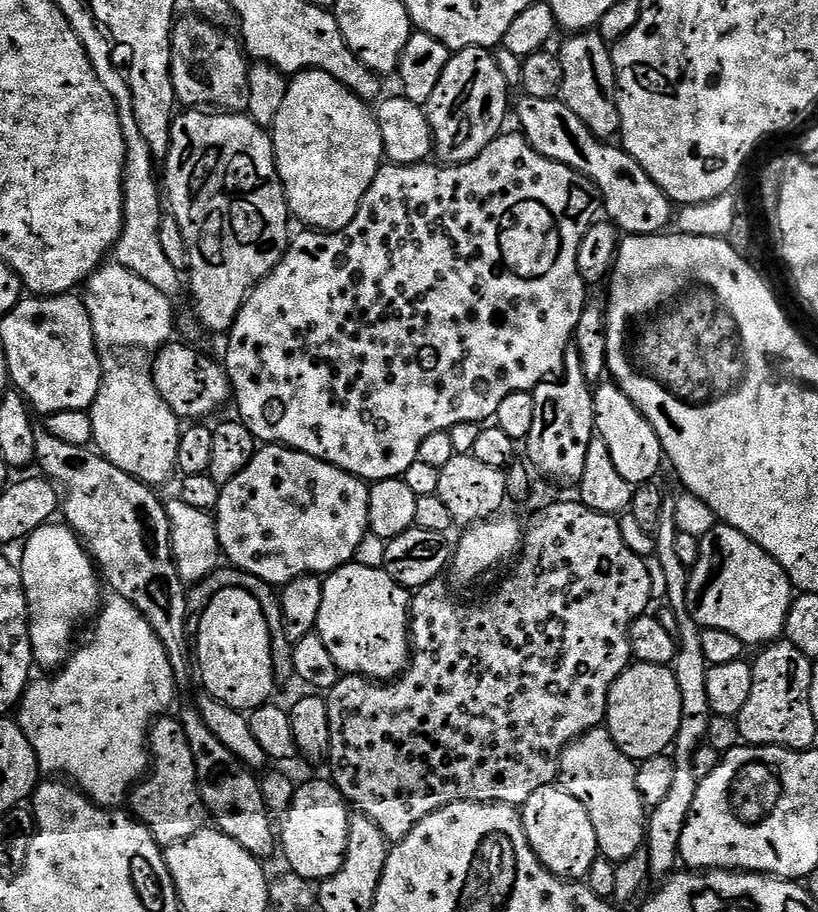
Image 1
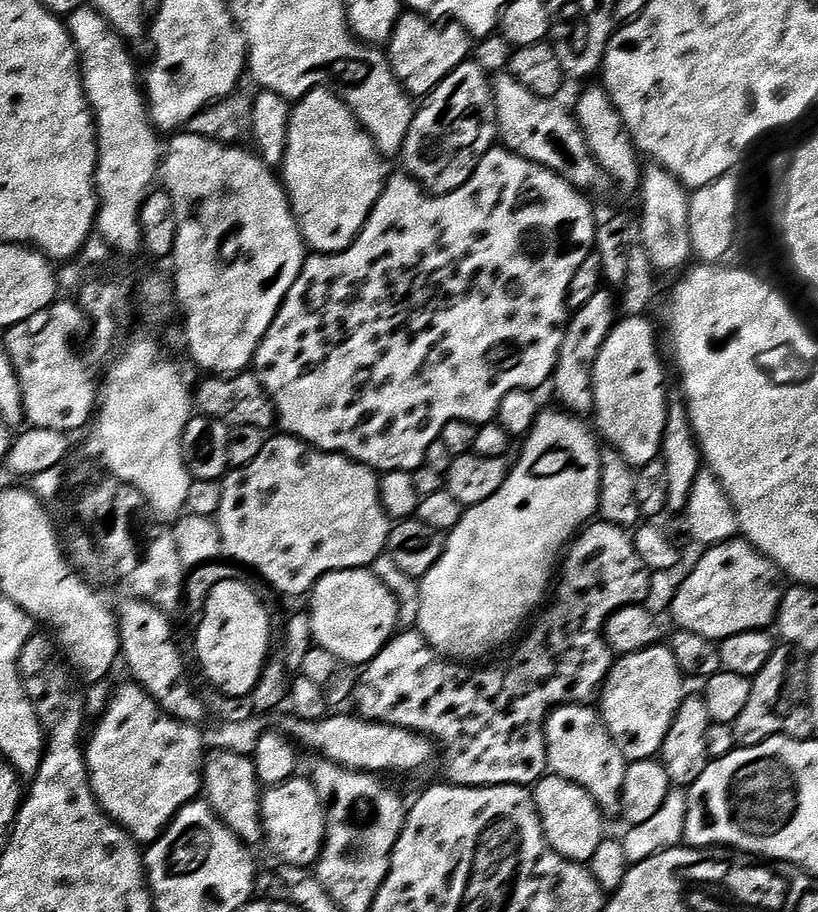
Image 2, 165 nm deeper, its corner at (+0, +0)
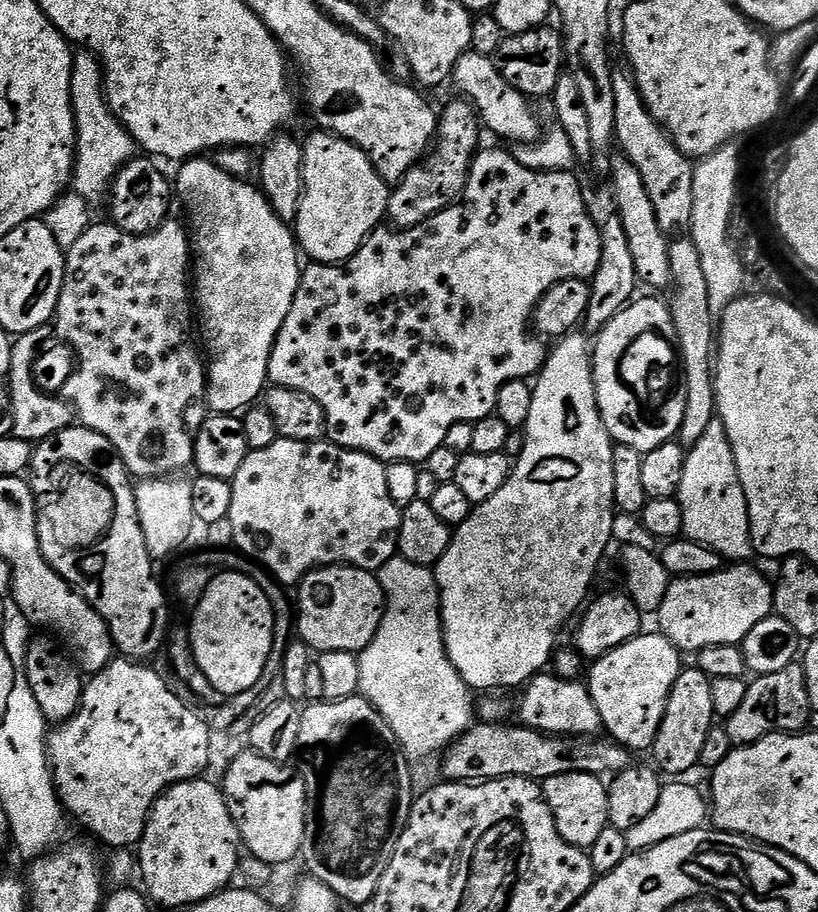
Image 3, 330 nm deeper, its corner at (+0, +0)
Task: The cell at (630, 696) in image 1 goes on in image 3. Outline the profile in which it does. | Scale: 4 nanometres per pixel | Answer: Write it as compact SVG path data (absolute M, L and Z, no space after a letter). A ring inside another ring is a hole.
M662 634L635 636L630 642L610 650L601 660L595 661L586 677L588 693L594 698L594 706L598 706L598 714L604 723L603 731L615 743L627 748L629 753L647 753L651 749L654 738L658 734L658 726L662 726L662 718L666 714L666 702L670 698L670 690L674 690L674 682L682 670L682 653Z

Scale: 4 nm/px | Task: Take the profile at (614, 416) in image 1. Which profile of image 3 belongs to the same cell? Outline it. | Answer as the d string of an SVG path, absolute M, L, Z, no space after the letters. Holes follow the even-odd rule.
M641 298L633 299L632 303L621 310L595 337L594 351L592 352L592 380L596 384L596 401L598 402L600 417L606 426L606 430L612 435L613 441L622 446L630 446L643 454L677 439L680 427L684 421L684 415L686 414L686 378L684 377L684 363L680 357L679 347L669 339L676 335L669 305L665 303L665 301L663 304L660 300L640 299Z

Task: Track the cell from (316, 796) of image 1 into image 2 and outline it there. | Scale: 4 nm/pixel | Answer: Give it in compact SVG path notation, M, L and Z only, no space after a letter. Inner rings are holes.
M293 778L287 780L284 784L278 784L269 787L263 793L260 802L260 813L264 819L264 839L267 847L272 847L272 852L277 856L277 861L290 864L293 868L308 868L315 865L320 859L320 851L324 849L324 835L328 825L326 815L326 805L320 800L320 795L315 786L312 785L311 779Z

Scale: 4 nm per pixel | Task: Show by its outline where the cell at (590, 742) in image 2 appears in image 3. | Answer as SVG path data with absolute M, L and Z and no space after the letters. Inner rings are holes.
M541 674L533 676L523 692L524 697L520 700L519 723L525 728L534 728L550 736L571 736L573 738L592 738L603 729L604 723L598 714L598 706L594 706L594 698L588 693L587 683L579 679L562 680L555 674Z

